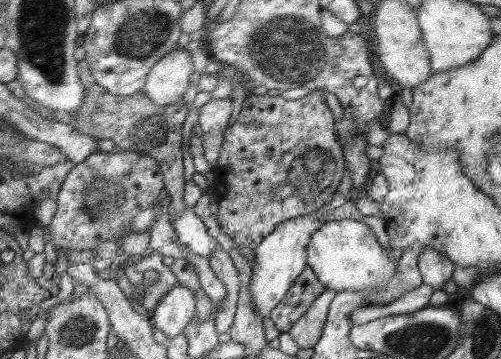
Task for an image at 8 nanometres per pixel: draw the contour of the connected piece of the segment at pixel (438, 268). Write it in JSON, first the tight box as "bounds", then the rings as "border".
{"bounds":[419,247,454,290],"border":[[[425,247],[419,255],[419,270],[423,274],[424,284],[442,290],[446,281],[452,277],[454,262],[431,247]]]}

